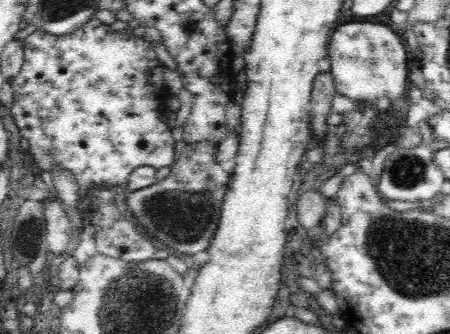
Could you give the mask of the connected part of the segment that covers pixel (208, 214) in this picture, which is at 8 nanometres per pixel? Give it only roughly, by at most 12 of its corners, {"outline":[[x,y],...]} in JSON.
{"outline":[[188,144],[164,179],[126,192],[150,237],[205,251],[229,172]]}

